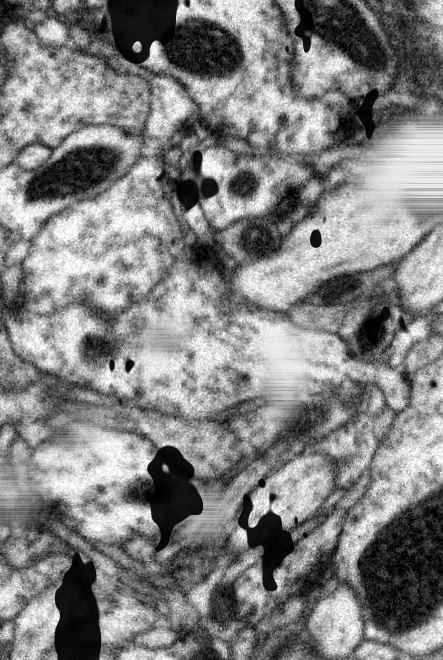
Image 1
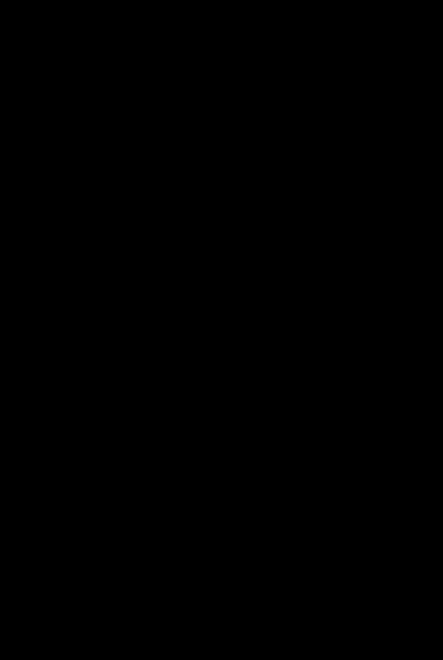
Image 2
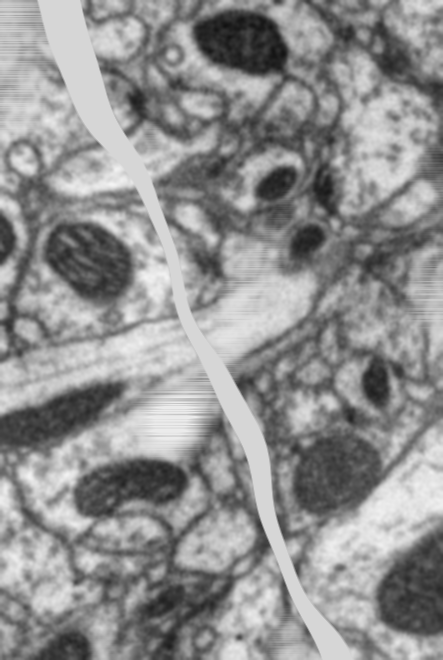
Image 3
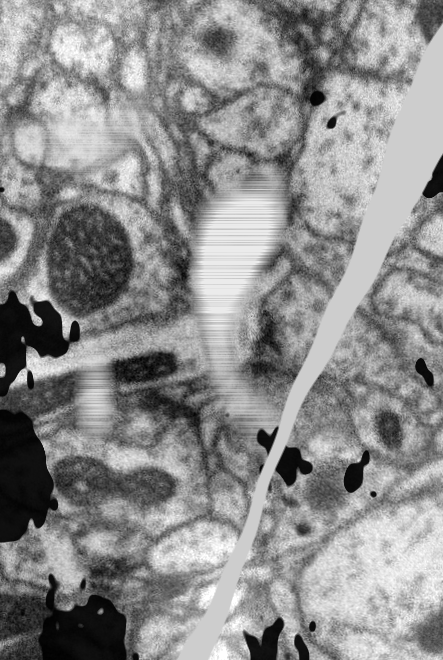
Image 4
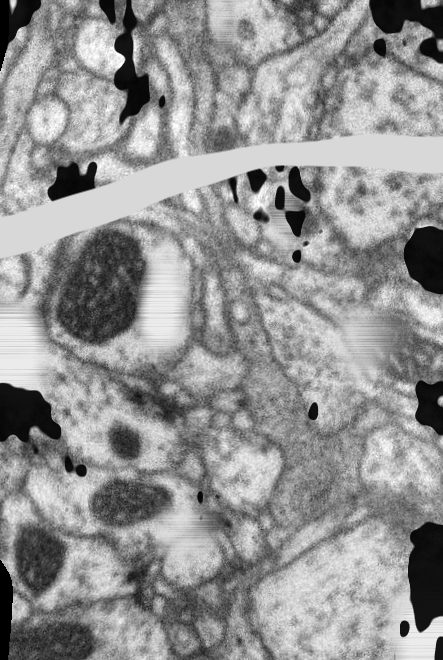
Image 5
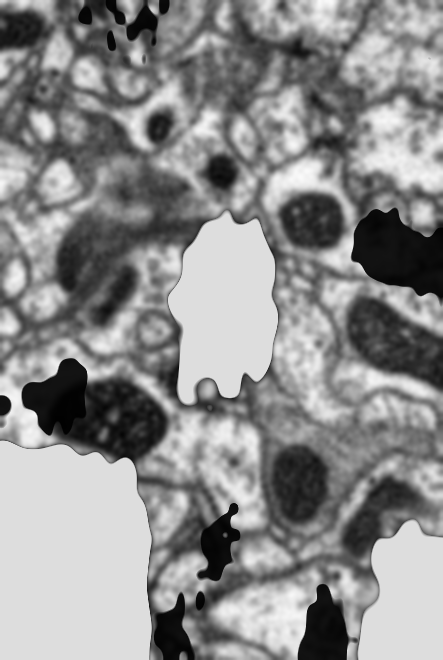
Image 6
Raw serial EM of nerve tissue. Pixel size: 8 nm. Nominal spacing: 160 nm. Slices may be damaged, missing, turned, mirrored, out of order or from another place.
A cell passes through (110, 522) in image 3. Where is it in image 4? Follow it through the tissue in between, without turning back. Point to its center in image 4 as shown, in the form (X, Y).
(28, 547)

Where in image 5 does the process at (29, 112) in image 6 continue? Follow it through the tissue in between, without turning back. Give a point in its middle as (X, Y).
(45, 120)

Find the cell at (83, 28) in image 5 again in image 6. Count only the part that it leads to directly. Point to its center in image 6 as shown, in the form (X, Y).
(86, 75)

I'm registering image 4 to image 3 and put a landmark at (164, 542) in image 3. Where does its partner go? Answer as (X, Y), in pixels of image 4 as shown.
(147, 536)

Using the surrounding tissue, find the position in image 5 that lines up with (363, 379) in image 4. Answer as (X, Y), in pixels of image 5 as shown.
(357, 381)

